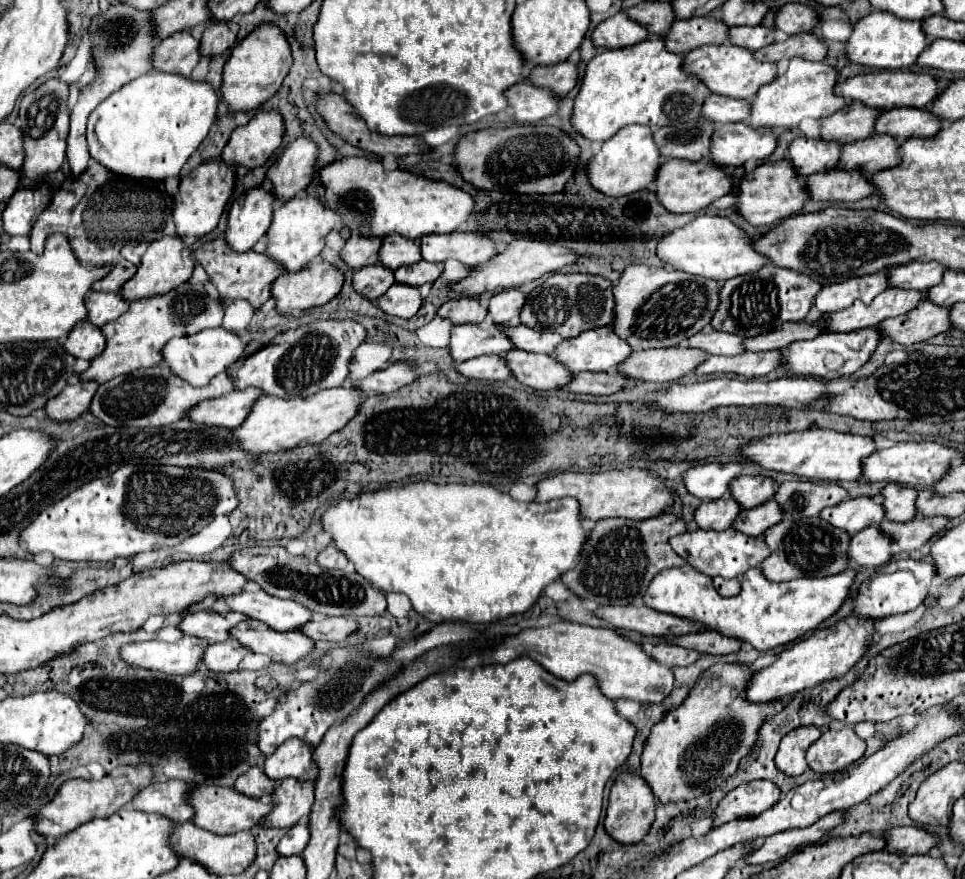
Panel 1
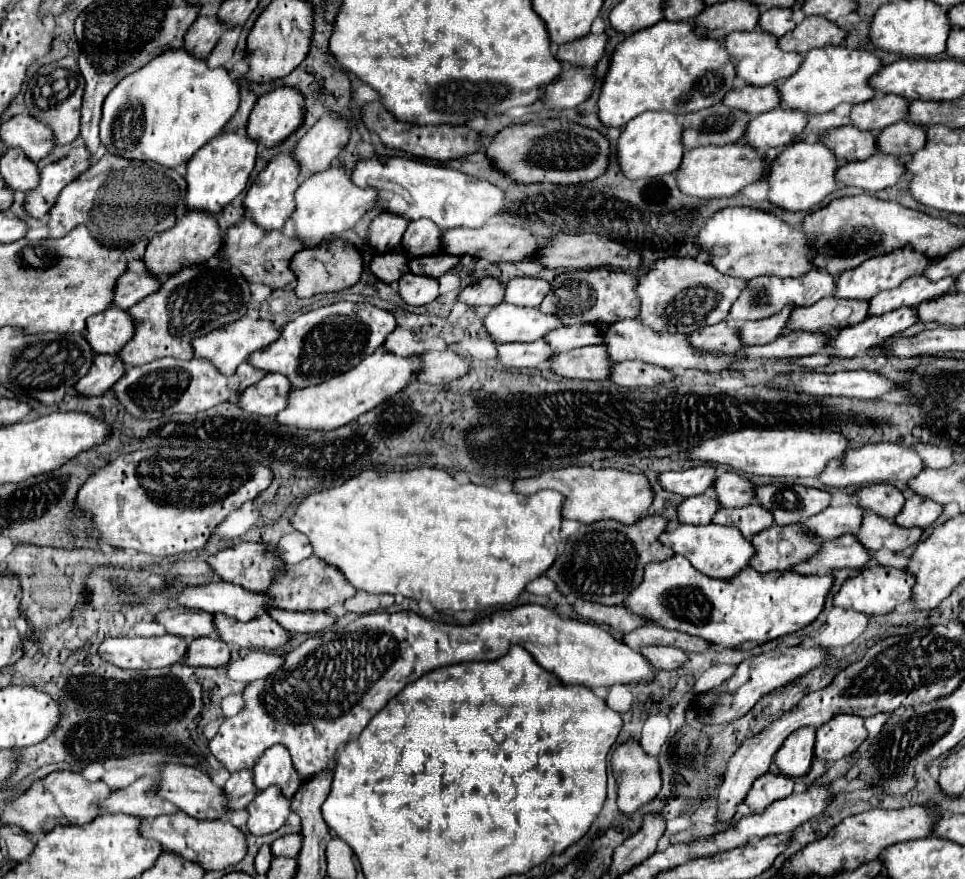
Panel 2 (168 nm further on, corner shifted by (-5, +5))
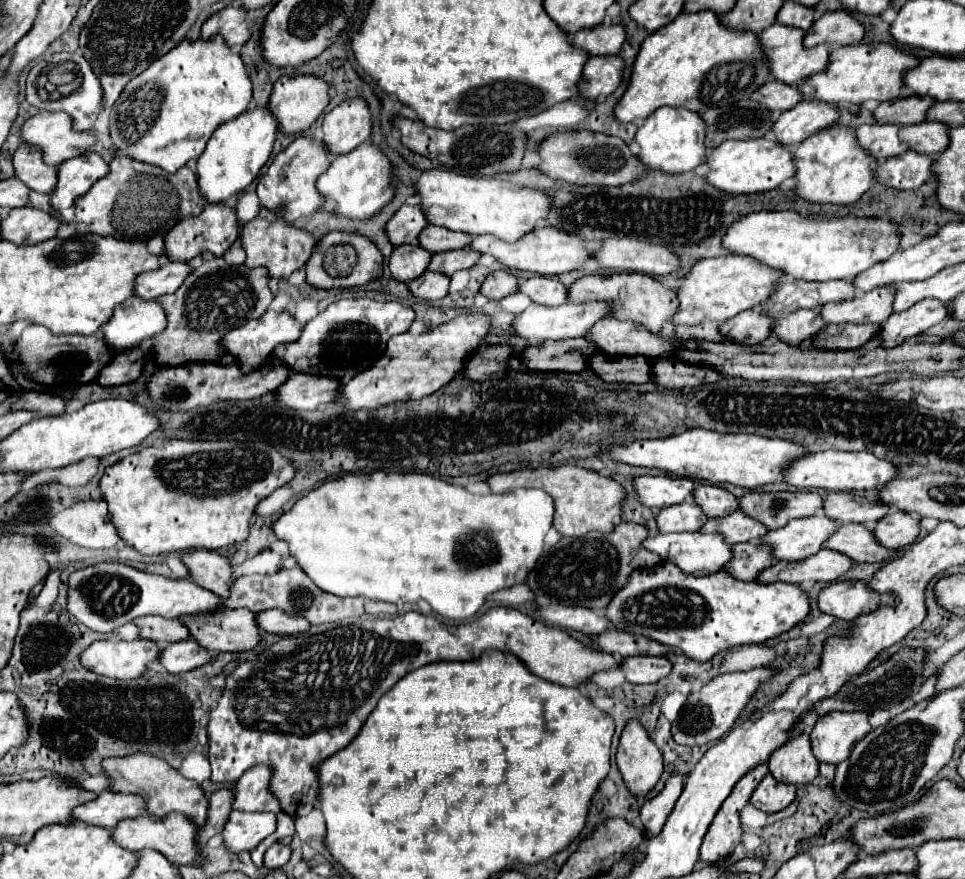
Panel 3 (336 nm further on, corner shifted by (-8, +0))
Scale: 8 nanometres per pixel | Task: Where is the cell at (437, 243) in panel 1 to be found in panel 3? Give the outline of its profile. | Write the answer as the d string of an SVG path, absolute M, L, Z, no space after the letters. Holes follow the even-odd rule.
M543 227L535 229L533 233L521 237L515 243L507 243L503 239L497 239L493 235L479 235L473 237L471 249L481 251L481 253L491 253L495 259L507 267L507 269L521 269L521 271L533 271L539 275L561 275L577 269L585 261L591 259L591 251L583 247L583 239L579 235L569 235L557 227Z

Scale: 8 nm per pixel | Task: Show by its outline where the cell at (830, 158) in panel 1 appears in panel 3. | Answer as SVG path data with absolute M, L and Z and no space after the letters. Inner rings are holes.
M861 125L857 129L857 139L861 143L861 147L869 149L869 153L877 159L877 161L885 161L893 155L901 155L909 149L907 143L903 143L897 133L899 133L901 125Z

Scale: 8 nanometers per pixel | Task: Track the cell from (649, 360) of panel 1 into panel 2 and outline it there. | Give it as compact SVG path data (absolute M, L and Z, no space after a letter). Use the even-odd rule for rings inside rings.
M726 322L704 326L700 332L690 334L690 342L694 342L696 350L722 350L722 354L732 354L742 348L736 328L730 328Z

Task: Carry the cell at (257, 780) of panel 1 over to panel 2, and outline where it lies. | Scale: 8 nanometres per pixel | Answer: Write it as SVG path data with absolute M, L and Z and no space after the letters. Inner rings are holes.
M240 770L240 772L234 772L226 786L224 786L224 792L228 794L228 806L232 810L240 810L240 808L246 808L258 794L258 788L254 786L254 774L252 770Z

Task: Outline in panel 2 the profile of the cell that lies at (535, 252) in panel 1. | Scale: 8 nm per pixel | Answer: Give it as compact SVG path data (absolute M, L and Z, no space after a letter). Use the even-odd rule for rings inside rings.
M558 234L554 236L552 242L542 246L538 254L534 254L534 260L540 262L544 268L602 268L602 266L608 266L608 268L628 270L628 268L640 266L640 256L636 252L632 252L622 242L616 242L606 236L598 236L598 234L574 234L574 236Z

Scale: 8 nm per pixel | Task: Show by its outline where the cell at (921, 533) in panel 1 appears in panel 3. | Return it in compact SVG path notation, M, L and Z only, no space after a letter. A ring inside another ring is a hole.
M857 523L839 525L839 529L825 539L823 549L841 551L841 555L847 555L855 563L881 563L895 555L895 551L885 549L875 541L871 529Z

